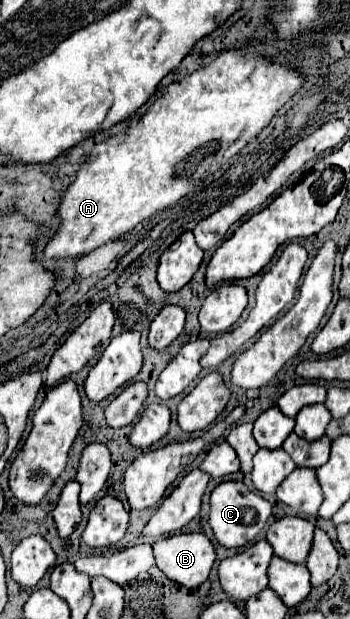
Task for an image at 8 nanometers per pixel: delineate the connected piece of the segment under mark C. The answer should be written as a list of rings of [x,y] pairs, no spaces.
[[[224,481],[210,493],[208,523],[214,531],[216,541],[222,547],[238,549],[238,547],[244,547],[246,543],[250,543],[260,533],[260,529],[266,525],[266,519],[270,517],[270,513],[272,513],[272,505],[258,493],[248,491],[242,481]]]

